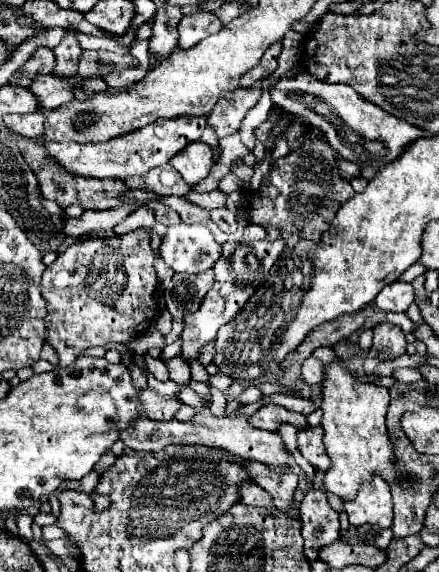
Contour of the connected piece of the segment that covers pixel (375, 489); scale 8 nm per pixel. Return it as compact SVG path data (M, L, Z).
M372 479L368 483L364 483L358 489L358 495L354 501L344 503L346 513L348 513L348 521L354 527L360 525L378 525L382 529L390 529L392 527L392 495L390 495L390 487L386 487L386 483L382 483L382 479Z

